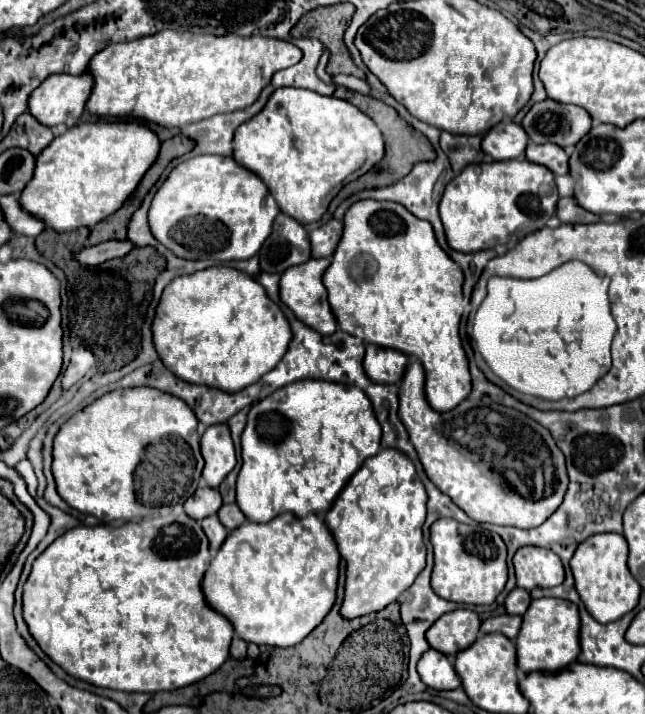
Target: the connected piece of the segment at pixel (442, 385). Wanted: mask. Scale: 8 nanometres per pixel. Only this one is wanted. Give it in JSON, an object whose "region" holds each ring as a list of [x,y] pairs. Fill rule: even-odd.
{"region":[[[364,199],[364,201],[356,201],[344,215],[344,231],[342,231],[342,237],[340,237],[340,243],[332,255],[332,263],[330,267],[324,271],[324,287],[328,291],[328,303],[332,307],[332,313],[336,317],[336,323],[338,327],[352,335],[352,337],[358,337],[362,339],[364,343],[374,343],[374,345],[380,345],[380,347],[390,347],[390,349],[396,349],[404,355],[414,355],[422,361],[424,365],[424,371],[426,371],[426,385],[424,385],[424,391],[426,391],[426,399],[430,403],[430,407],[438,413],[444,413],[444,411],[452,411],[460,401],[464,401],[470,393],[470,371],[468,371],[468,359],[466,359],[466,353],[462,349],[462,343],[460,343],[460,335],[458,335],[458,325],[460,325],[460,317],[462,317],[462,311],[464,311],[464,305],[462,305],[462,273],[460,273],[460,267],[444,253],[444,249],[436,243],[436,237],[434,237],[434,231],[432,231],[432,225],[428,221],[422,221],[418,217],[414,217],[404,205],[400,203],[392,203],[392,201],[376,201],[376,199]],[[353,261],[357,261],[357,265],[353,266],[366,266],[362,269],[372,271],[378,271],[374,276],[350,276],[348,275],[348,267]]]}

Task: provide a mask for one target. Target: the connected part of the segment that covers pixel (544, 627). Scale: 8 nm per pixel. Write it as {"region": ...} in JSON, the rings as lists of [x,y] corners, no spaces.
{"region":[[[534,599],[528,611],[522,615],[522,627],[516,637],[518,669],[524,673],[564,669],[580,653],[578,629],[580,617],[578,607],[574,603],[564,599]]]}

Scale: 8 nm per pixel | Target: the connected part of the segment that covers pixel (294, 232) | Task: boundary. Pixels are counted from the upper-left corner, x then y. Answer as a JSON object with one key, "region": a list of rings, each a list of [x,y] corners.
{"region":[[[280,213],[274,221],[272,235],[258,253],[260,269],[266,273],[284,273],[288,267],[310,259],[310,243],[306,229],[292,217]]]}

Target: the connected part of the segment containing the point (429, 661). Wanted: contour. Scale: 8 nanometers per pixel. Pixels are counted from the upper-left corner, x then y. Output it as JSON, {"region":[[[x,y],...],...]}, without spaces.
{"region":[[[428,649],[422,657],[420,663],[416,665],[418,675],[424,685],[440,691],[440,689],[458,689],[460,687],[460,677],[456,675],[454,667],[450,661],[436,649]]]}

